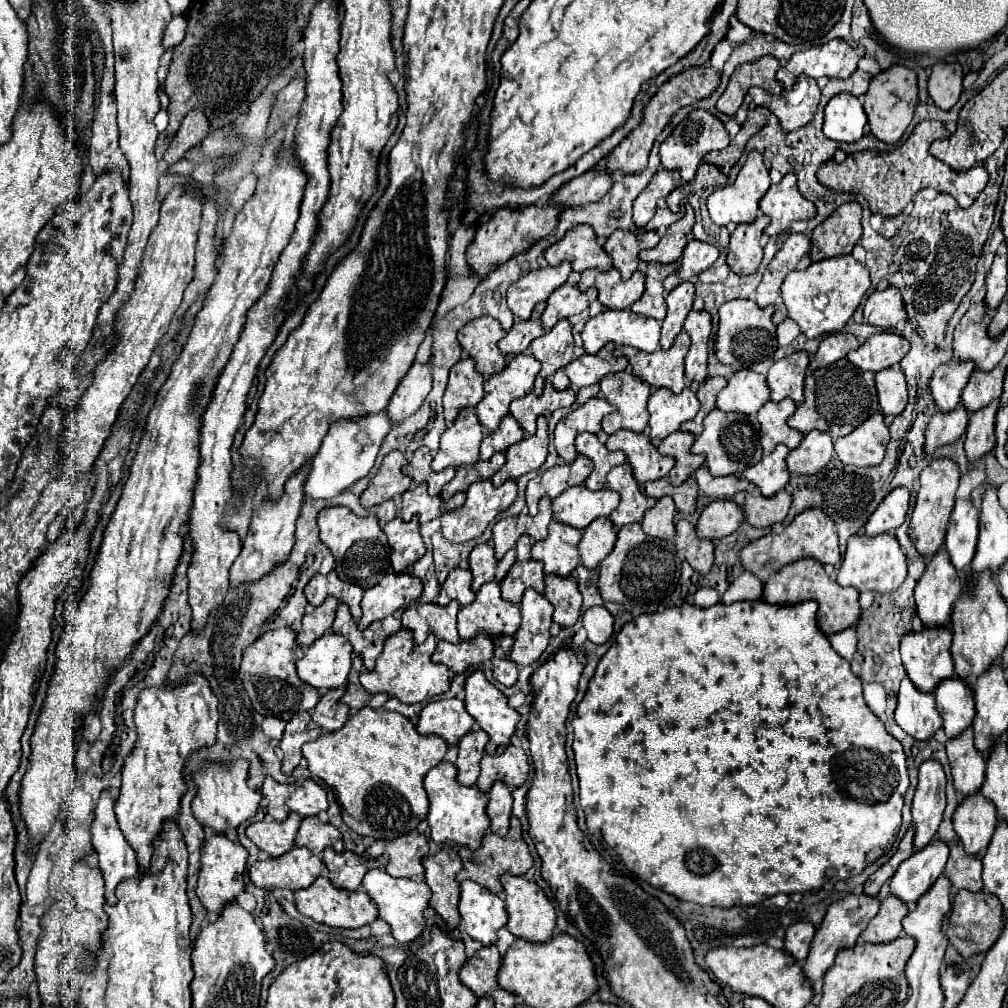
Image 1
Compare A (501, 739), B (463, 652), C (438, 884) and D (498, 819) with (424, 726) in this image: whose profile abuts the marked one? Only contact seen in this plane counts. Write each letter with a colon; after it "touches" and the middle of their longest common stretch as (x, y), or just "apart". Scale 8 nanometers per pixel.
A: touches (469, 713)
B: apart
C: apart
D: apart

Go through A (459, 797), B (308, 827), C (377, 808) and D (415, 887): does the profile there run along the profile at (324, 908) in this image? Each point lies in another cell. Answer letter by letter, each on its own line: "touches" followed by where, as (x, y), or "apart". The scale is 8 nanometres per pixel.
A: apart
B: apart
C: apart
D: touches (371, 899)

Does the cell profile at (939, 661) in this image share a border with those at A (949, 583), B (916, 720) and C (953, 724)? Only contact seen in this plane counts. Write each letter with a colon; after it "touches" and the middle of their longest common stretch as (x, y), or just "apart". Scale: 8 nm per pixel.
A: touches (936, 626)
B: touches (916, 686)
C: touches (941, 680)

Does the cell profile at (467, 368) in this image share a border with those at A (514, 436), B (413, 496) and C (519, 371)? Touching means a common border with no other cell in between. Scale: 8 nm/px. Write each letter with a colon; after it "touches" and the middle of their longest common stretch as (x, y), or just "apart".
A: apart
B: apart
C: touches (483, 393)

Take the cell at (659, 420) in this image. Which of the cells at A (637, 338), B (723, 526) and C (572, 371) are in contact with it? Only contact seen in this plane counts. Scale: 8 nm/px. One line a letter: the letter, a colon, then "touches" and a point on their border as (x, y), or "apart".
A: apart
B: apart
C: apart

